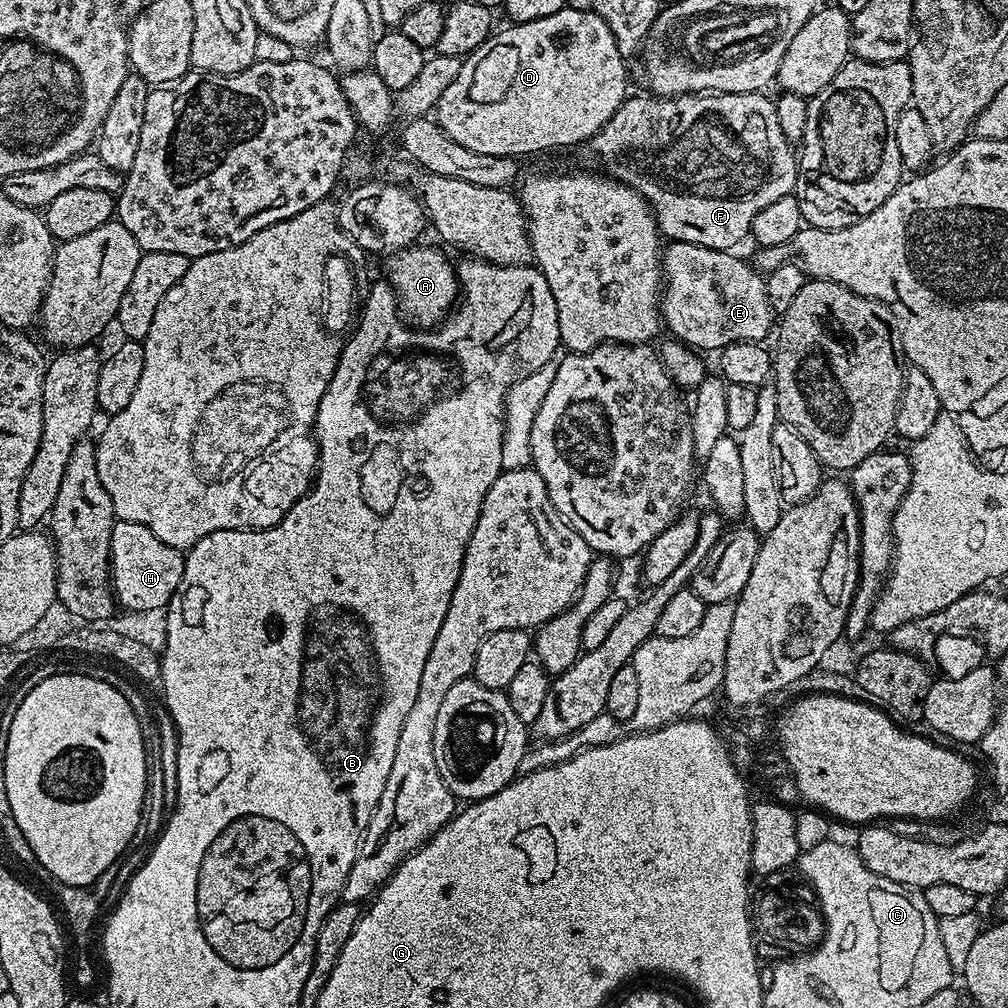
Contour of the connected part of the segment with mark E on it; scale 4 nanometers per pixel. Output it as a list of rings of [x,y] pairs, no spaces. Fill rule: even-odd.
[[[681,240],[663,249],[662,295],[658,307],[663,327],[667,331],[669,328],[679,343],[693,350],[705,348],[715,353],[727,344],[767,341],[768,331],[774,328],[774,313],[766,294],[765,277],[736,254]]]

